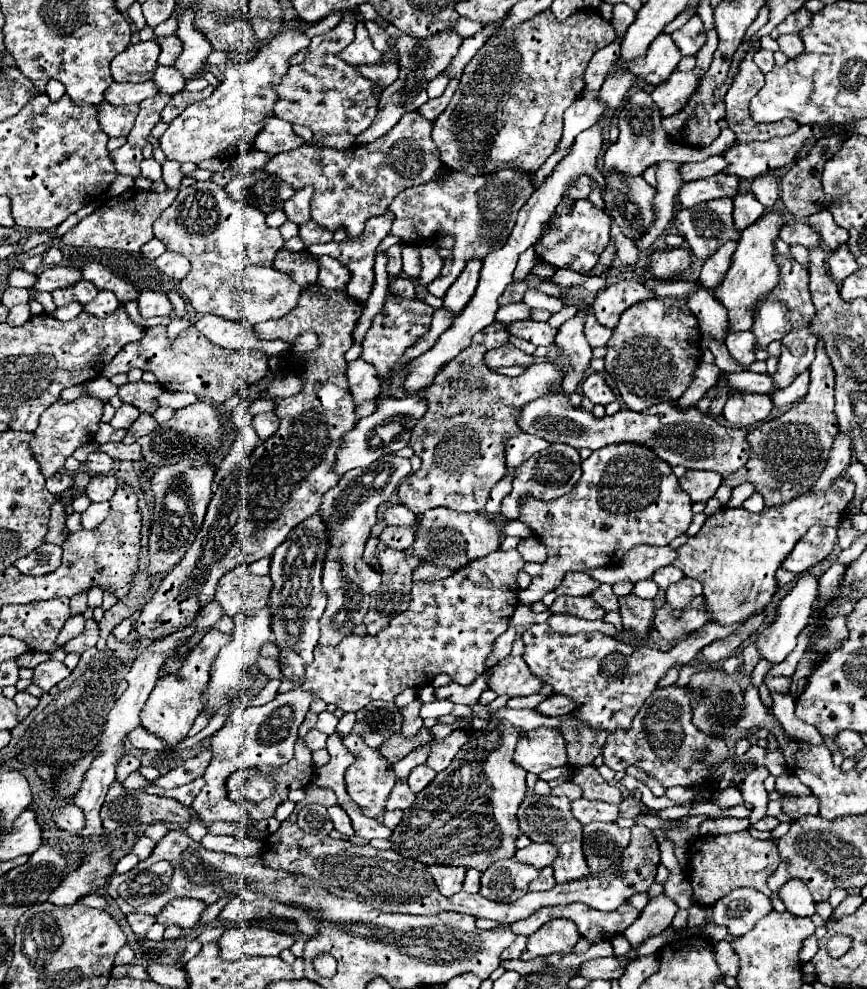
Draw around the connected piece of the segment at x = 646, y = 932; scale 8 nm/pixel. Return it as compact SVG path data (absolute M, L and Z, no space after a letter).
M660 894L646 904L638 920L624 932L624 936L630 940L632 946L638 946L646 938L666 930L676 912L678 912L676 902L672 902L672 898L668 898L666 894Z

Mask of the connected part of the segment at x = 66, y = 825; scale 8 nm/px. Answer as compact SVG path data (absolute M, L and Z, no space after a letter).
M68 804L68 806L62 806L62 808L58 808L54 812L54 822L56 822L56 826L60 830L76 834L84 826L84 814L82 814L82 810L78 806Z

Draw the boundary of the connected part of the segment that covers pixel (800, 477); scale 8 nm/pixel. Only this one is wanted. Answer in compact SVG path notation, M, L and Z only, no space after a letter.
M816 346L816 358L810 366L810 390L808 394L798 402L798 406L790 408L788 412L784 412L780 418L762 422L758 428L754 428L746 438L748 446L750 446L750 458L748 462L732 472L728 478L722 480L722 484L726 486L738 486L742 482L750 482L756 486L756 492L762 494L766 506L776 506L776 504L784 504L794 500L796 496L808 492L814 482L820 478L822 470L824 470L824 462L828 460L828 454L832 450L832 438L836 436L838 430L838 422L836 422L836 414L834 414L834 370L828 362L828 356L824 354L824 346Z

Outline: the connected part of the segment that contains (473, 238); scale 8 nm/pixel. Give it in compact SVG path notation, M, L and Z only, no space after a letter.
M504 168L488 176L468 176L462 172L444 174L438 180L432 180L412 190L404 190L388 210L394 214L390 234L398 236L404 244L415 244L415 234L422 241L438 235L450 236L454 240L452 256L444 260L440 276L428 286L428 292L442 298L450 284L462 274L464 266L472 258L484 258L488 252L498 250L506 244L518 210L536 190L530 172L518 172Z

